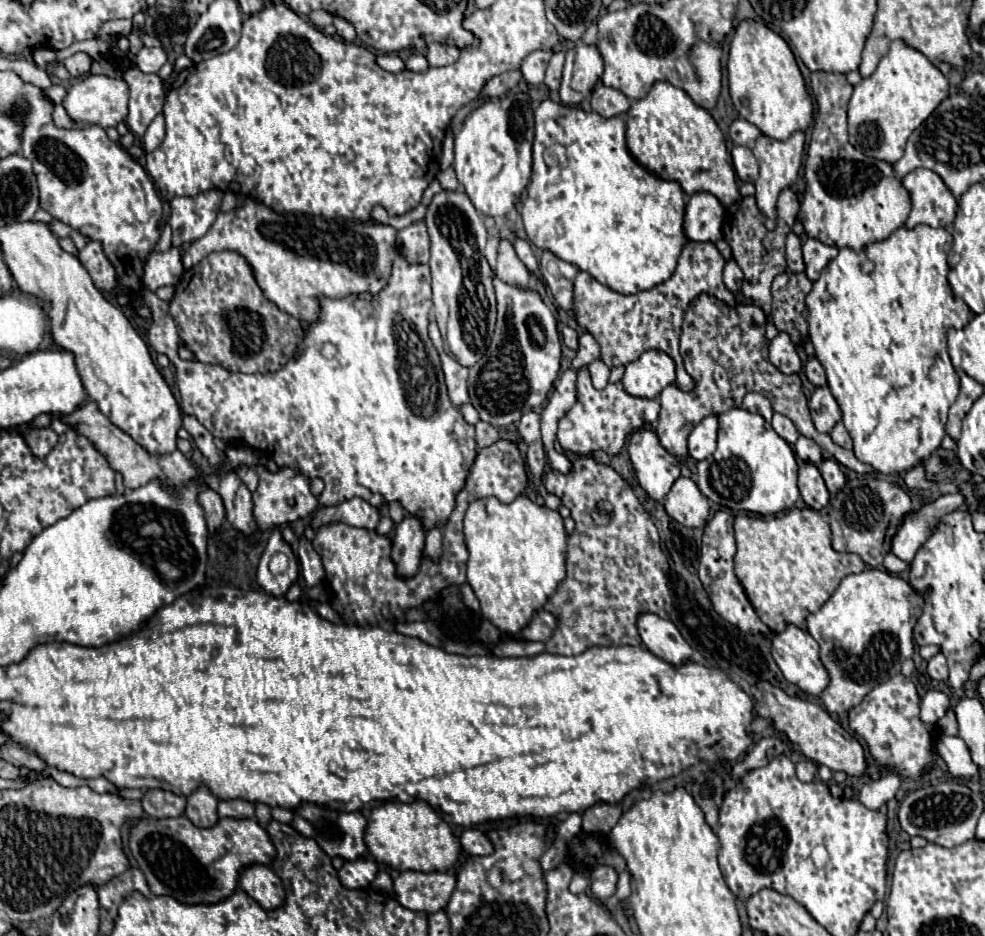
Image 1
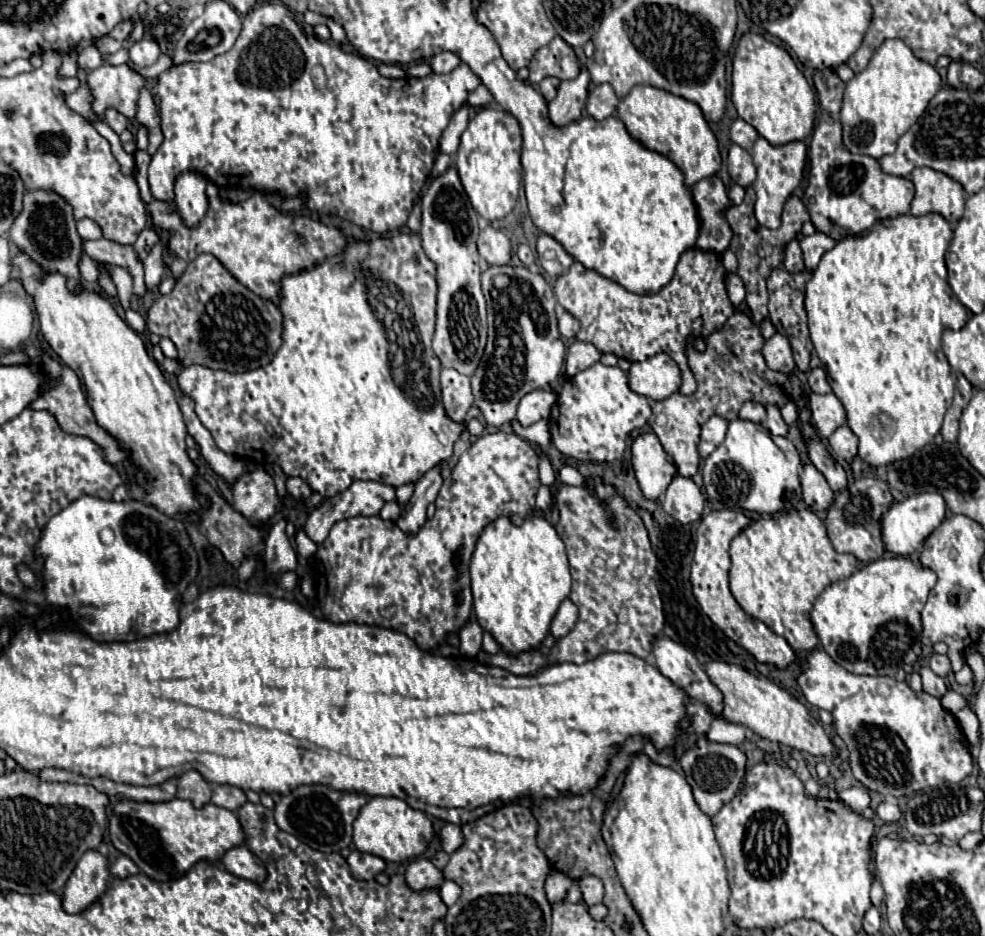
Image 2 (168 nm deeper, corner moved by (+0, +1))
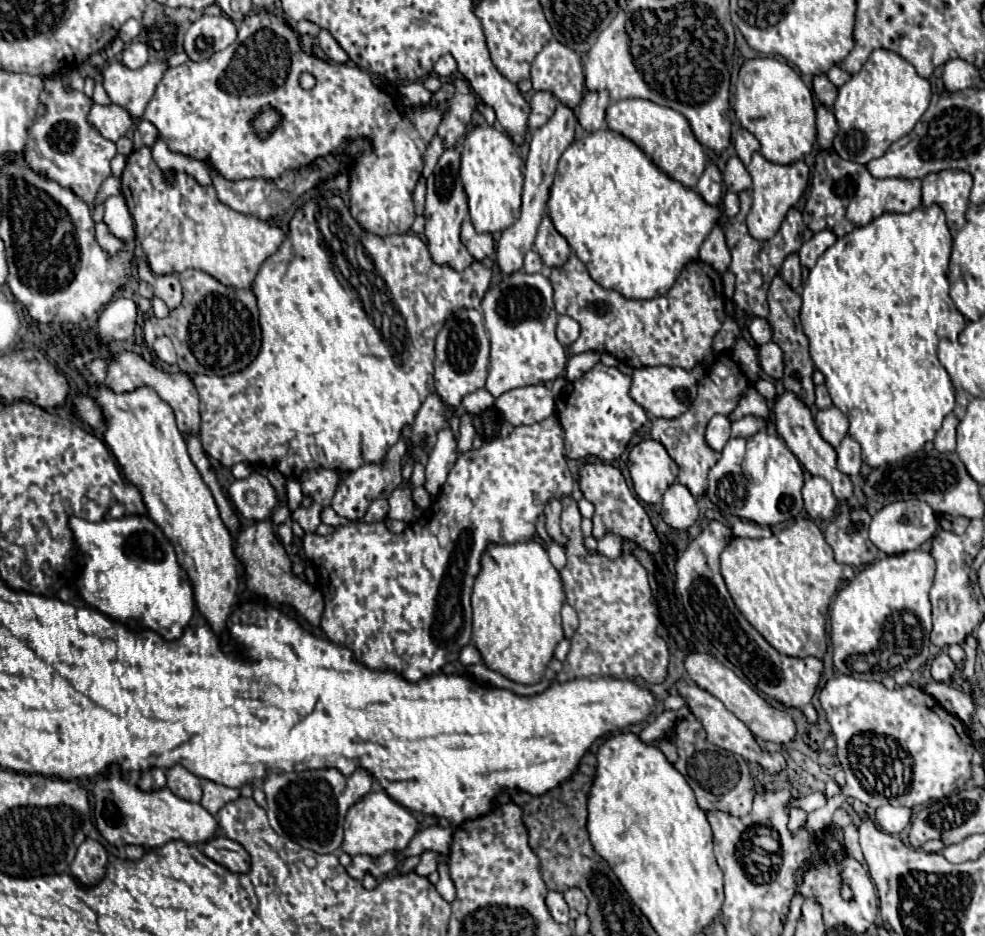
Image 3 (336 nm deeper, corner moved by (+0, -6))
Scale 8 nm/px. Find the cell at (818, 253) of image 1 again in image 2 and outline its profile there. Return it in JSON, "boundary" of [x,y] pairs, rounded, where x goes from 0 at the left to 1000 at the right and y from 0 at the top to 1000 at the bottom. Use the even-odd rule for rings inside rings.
{"boundary":[[[829,247],[821,253],[815,253],[813,255],[813,266],[815,266],[815,277],[817,277],[819,290],[825,290],[831,283],[831,277],[836,275],[836,270],[840,266],[846,266],[846,264],[848,264],[848,257],[834,247]]]}

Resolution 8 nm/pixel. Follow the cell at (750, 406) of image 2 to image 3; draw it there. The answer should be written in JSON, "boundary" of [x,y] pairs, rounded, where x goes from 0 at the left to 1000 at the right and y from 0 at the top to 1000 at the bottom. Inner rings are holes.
{"boundary":[[[754,444],[752,449],[744,451],[742,466],[764,466],[771,462],[771,448],[766,444]]]}

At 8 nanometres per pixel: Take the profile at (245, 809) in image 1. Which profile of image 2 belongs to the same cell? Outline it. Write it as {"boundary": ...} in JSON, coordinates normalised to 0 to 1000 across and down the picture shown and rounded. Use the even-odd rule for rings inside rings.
{"boundary":[[[216,839],[216,849],[214,849],[214,858],[232,866],[241,866],[243,860],[247,860],[251,856],[249,847],[243,841],[237,839]]]}

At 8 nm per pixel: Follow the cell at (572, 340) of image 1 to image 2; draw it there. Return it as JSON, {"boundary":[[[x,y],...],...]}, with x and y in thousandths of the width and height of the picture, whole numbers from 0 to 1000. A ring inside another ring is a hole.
{"boundary":[[[572,332],[572,334],[568,337],[568,356],[570,356],[572,360],[576,360],[576,362],[582,362],[586,354],[588,354],[588,343],[586,343],[580,334]]]}

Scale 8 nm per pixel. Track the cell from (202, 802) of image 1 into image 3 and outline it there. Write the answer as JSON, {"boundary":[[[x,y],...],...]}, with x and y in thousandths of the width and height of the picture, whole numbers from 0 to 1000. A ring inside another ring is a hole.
{"boundary":[[[176,818],[174,823],[170,823],[170,842],[192,857],[204,857],[206,853],[204,833],[198,827],[190,825],[190,821],[186,818]]]}

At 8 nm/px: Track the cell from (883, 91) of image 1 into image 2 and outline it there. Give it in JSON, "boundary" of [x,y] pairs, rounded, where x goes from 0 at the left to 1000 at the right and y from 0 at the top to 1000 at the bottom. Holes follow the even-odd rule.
{"boundary":[[[898,42],[882,69],[858,91],[854,114],[856,155],[864,163],[888,170],[907,163],[911,149],[935,125],[953,93],[955,82],[947,69],[933,65],[915,42]]]}

